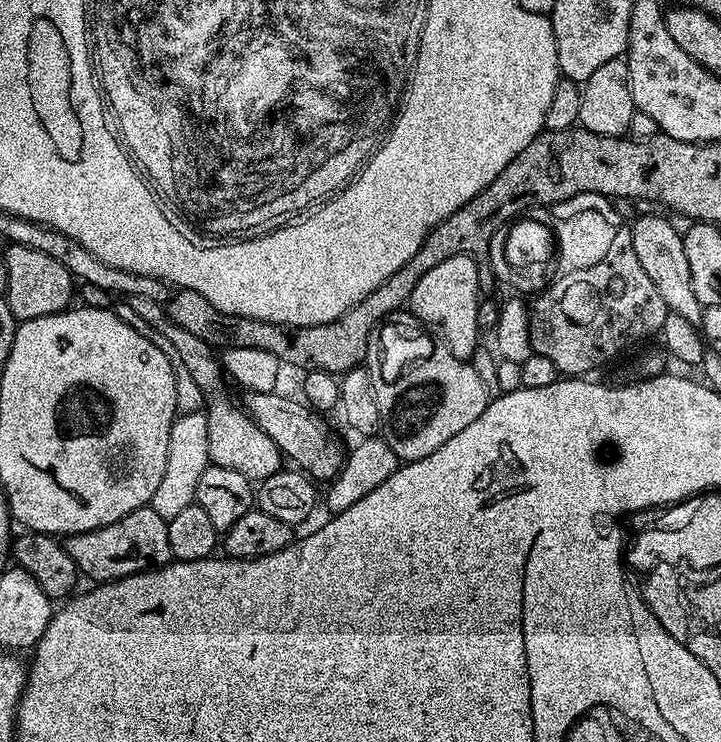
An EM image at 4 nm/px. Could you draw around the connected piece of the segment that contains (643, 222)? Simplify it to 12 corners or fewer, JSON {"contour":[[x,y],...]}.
{"contour":[[664,216],[631,221],[634,254],[669,312],[699,325],[683,235]]}

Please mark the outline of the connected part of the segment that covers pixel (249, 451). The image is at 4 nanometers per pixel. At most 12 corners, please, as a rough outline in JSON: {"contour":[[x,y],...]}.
{"contour":[[239,403],[207,405],[208,459],[259,482],[282,453]]}

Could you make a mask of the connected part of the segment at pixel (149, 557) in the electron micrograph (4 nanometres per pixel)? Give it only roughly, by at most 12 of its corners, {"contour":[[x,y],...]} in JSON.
{"contour":[[150,506],[63,546],[92,582],[172,560],[168,521]]}

